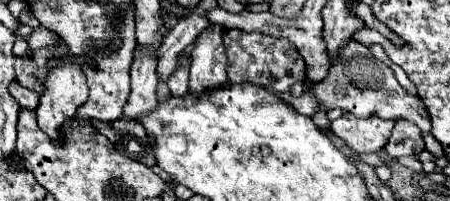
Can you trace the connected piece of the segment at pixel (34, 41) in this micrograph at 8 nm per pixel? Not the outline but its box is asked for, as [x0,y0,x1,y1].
[27,26,59,50]

